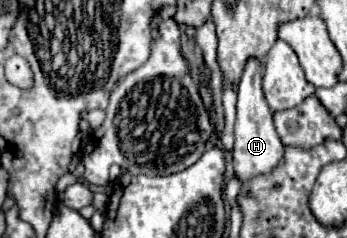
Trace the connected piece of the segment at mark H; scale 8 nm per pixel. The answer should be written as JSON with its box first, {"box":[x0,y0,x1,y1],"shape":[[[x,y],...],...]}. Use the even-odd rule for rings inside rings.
{"box":[234,58,284,180],"shape":[[[250,58],[246,62],[244,74],[238,82],[238,104],[236,104],[236,126],[234,126],[234,172],[238,178],[250,180],[252,176],[258,176],[260,172],[270,172],[280,160],[284,158],[284,144],[280,142],[274,124],[272,124],[272,112],[268,108],[268,102],[262,94],[262,62],[258,58]]]}

